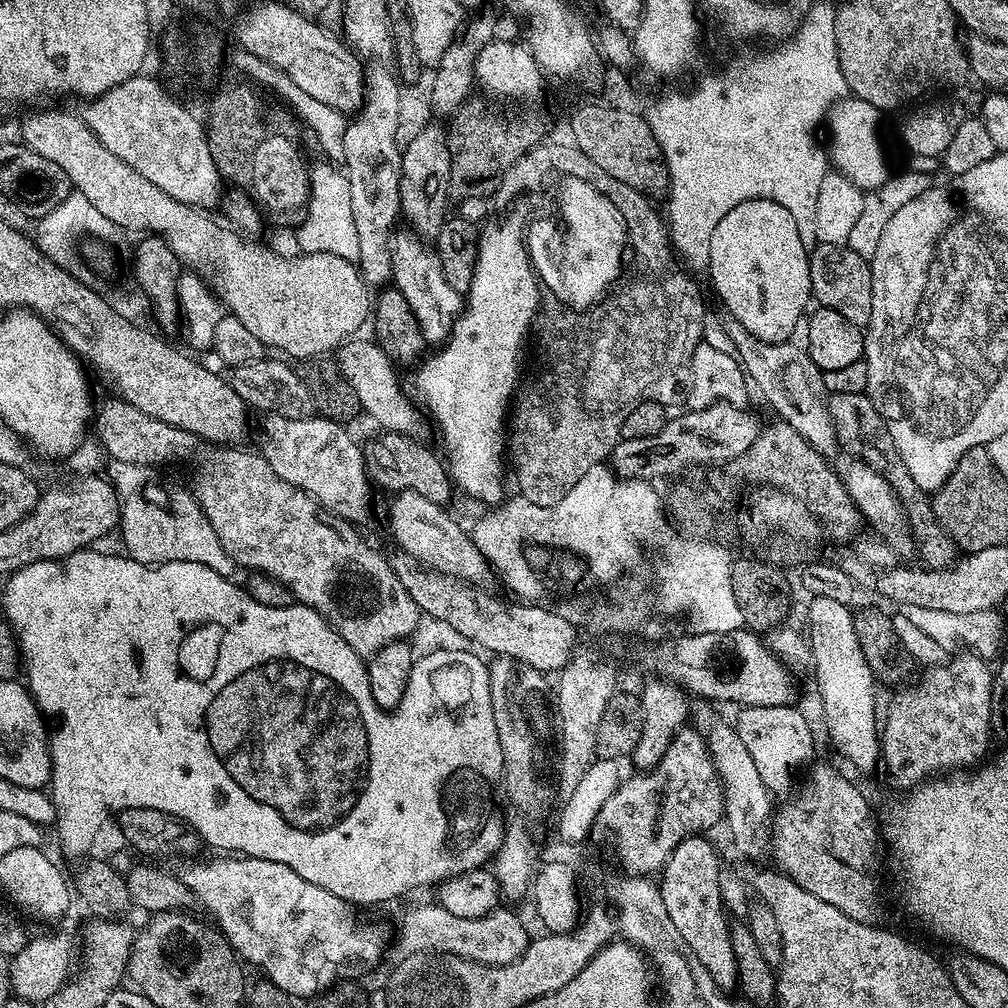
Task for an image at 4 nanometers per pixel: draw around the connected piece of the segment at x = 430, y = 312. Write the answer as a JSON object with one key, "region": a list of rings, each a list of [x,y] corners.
{"region":[[[411,230],[392,233],[391,270],[393,285],[403,293],[414,311],[427,345],[438,346],[448,339],[457,317],[463,311],[463,295],[450,286],[442,273],[435,249]]]}

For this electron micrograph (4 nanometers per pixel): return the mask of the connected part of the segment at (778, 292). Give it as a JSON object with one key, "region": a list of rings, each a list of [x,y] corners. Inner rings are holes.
{"region":[[[747,200],[734,206],[734,210],[730,210],[730,214],[726,214],[726,218],[718,222],[718,226],[714,226],[714,235],[710,237],[710,258],[706,276],[712,279],[712,288],[716,291],[717,298],[724,303],[725,310],[732,315],[731,319],[735,323],[762,342],[783,344],[795,337],[792,335],[795,334],[796,327],[799,324],[801,327],[809,311],[808,300],[810,304],[813,299],[809,255],[810,251],[802,246],[798,222],[794,222],[786,206],[778,206],[778,202],[773,200]]]}

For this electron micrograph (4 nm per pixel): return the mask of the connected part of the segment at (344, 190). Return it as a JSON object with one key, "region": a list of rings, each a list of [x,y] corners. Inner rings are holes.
{"region":[[[313,163],[310,168],[312,193],[308,196],[306,215],[295,229],[299,251],[329,252],[338,258],[358,261],[358,229],[354,227],[354,210],[350,207],[350,182],[335,163]]]}

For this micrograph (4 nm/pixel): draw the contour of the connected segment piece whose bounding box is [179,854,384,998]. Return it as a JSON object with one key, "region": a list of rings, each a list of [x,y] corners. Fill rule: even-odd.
{"region":[[[243,854],[217,856],[217,860],[196,858],[185,863],[179,878],[208,907],[211,919],[239,955],[257,964],[285,997],[319,996],[339,980],[360,978],[356,976],[383,958],[383,934],[360,924],[357,909],[330,890],[306,882],[282,862]]]}

